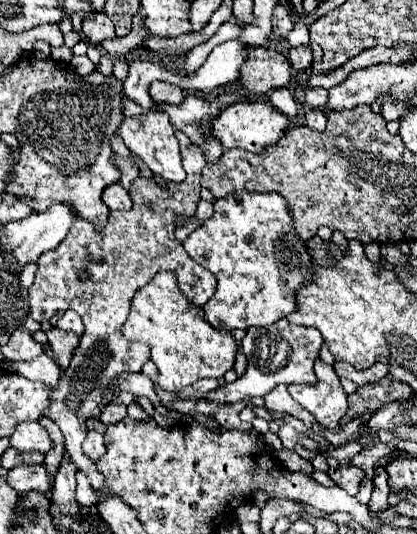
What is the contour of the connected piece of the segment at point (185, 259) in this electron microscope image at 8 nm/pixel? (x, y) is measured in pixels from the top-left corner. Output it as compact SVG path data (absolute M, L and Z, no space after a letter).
M190 146L182 150L182 164L186 168L186 180L180 184L168 184L166 190L158 188L158 184L154 184L152 178L136 178L130 186L130 196L134 206L128 212L120 212L114 210L108 216L106 226L102 228L102 232L96 231L94 225L88 221L78 219L66 238L60 242L58 248L44 252L38 258L38 270L36 270L36 280L34 284L28 288L30 294L30 312L32 318L36 322L46 322L52 318L52 314L60 312L60 310L76 310L82 316L84 322L84 334L82 340L74 352L74 358L70 362L70 368L62 372L60 376L60 384L56 390L50 392L50 406L46 408L44 416L50 418L52 422L56 422L64 434L64 450L70 458L72 464L76 464L82 472L86 472L92 488L96 494L108 494L110 488L106 488L106 480L102 476L102 472L98 472L96 464L82 452L82 442L86 438L86 418L88 416L98 416L102 412L100 402L104 398L112 400L116 390L112 390L108 384L112 378L120 376L122 372L140 372L142 364L148 360L150 356L150 348L146 344L134 344L128 342L122 332L120 326L126 322L128 312L130 312L130 300L136 294L136 290L140 290L156 272L164 272L170 270L176 274L176 282L178 288L182 290L182 294L196 306L204 306L210 296L214 294L216 288L216 278L204 268L198 266L182 248L182 244L174 238L174 216L176 214L194 214L198 202L200 202L200 172L206 166L206 160L202 156L202 152L198 150L198 146Z

